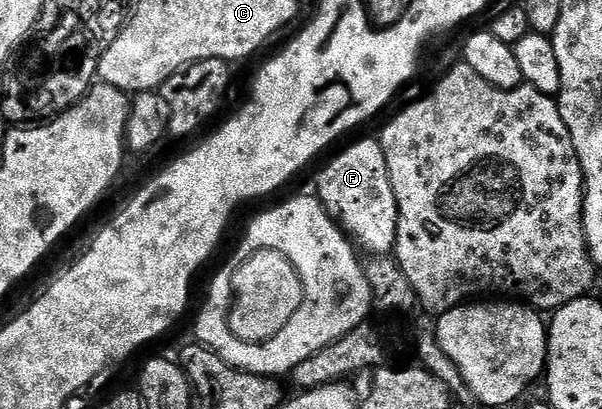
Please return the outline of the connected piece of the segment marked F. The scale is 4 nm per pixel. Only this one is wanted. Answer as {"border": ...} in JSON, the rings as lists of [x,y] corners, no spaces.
{"border":[[[379,140],[356,141],[349,149],[344,149],[320,173],[320,194],[318,200],[322,208],[333,221],[344,230],[354,242],[357,250],[365,249],[368,255],[388,255],[395,250],[398,219],[394,187],[390,187],[386,155],[382,151]]]}

